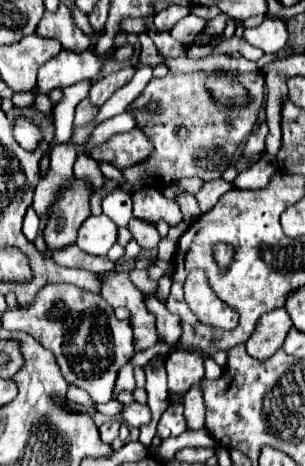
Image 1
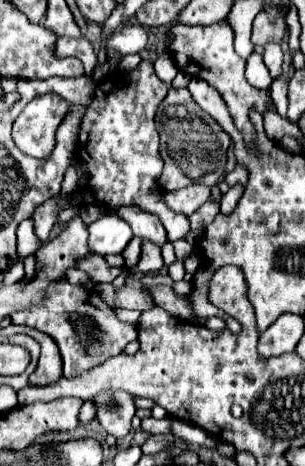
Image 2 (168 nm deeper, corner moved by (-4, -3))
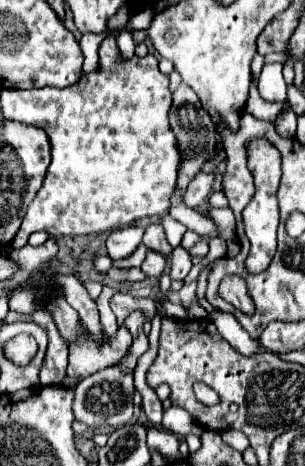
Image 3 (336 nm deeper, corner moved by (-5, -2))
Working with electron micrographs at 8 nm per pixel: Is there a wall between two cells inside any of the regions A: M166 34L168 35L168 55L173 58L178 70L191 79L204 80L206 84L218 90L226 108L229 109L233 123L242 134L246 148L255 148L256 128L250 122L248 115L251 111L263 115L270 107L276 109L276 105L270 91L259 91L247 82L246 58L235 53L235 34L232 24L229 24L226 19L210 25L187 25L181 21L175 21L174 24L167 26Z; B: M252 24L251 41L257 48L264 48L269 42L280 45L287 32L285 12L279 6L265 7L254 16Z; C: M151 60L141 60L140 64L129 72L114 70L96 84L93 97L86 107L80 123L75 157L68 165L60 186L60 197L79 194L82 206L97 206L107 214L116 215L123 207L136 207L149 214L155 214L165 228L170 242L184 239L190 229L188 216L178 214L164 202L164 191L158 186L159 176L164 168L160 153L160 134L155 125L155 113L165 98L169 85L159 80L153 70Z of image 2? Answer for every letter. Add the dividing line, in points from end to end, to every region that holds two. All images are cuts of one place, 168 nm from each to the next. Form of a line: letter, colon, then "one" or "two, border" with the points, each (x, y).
A: one
B: one
C: one

